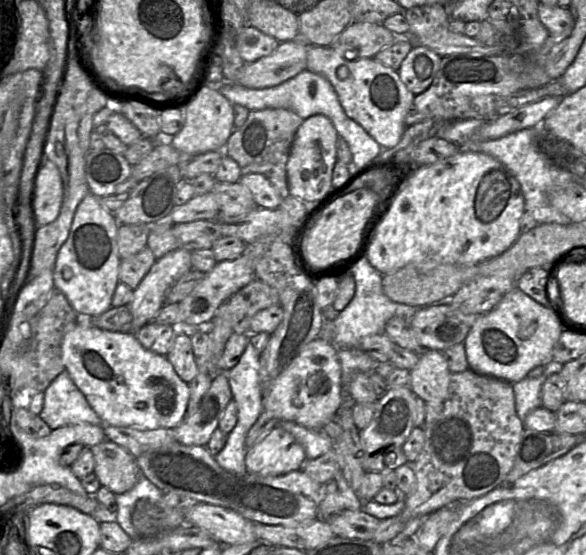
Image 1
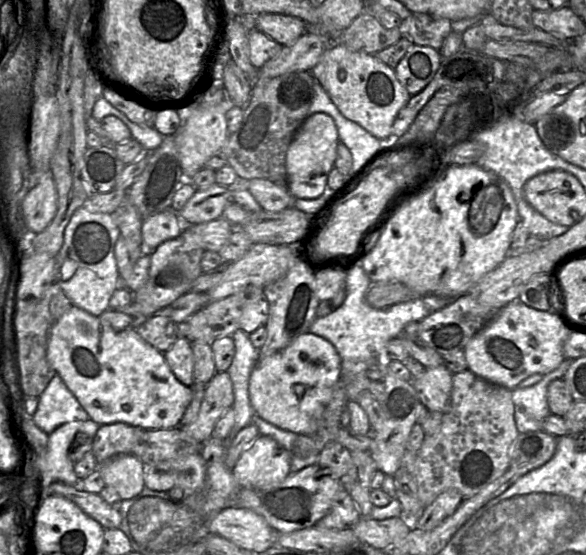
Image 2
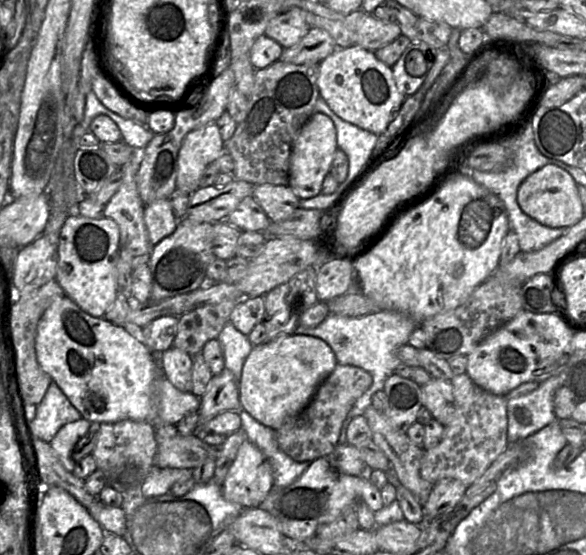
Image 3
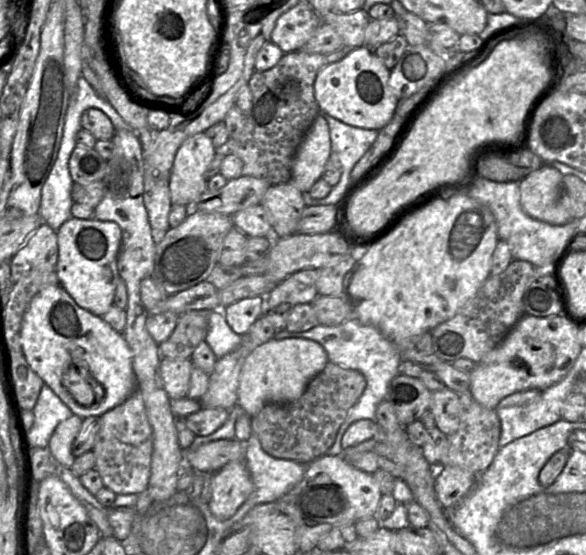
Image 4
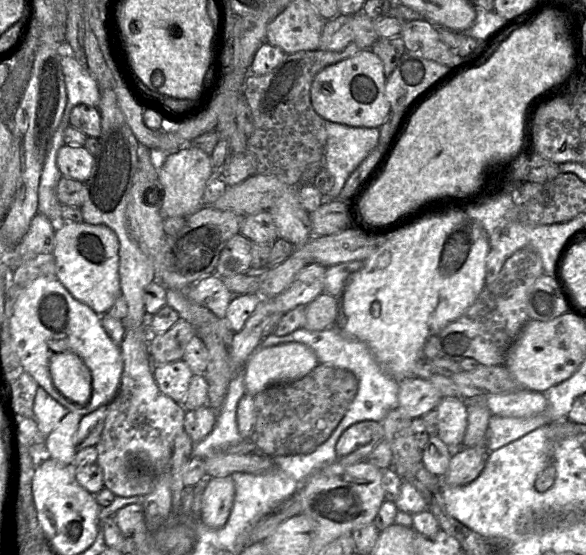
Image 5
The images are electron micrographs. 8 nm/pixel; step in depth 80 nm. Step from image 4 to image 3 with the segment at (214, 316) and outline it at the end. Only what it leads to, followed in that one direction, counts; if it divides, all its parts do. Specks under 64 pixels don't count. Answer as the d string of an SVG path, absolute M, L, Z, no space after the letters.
M228 322L217 337L222 345L225 367L235 376L238 387L243 365L253 349L248 336L241 333L231 322Z

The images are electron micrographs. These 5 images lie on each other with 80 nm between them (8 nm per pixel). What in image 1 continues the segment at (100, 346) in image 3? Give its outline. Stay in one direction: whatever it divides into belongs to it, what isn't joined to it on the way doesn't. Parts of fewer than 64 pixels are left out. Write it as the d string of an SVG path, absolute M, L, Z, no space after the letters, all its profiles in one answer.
M77 324L62 339L61 357L72 381L105 424L140 430L174 429L186 418L189 384L178 376L166 356L144 348L133 333L111 332Z

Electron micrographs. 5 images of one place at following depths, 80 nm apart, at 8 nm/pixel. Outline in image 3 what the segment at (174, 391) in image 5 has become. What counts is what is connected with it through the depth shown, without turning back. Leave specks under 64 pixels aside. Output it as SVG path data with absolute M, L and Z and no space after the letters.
M171 347L165 352L152 352L162 374L180 391L192 390L192 356Z

